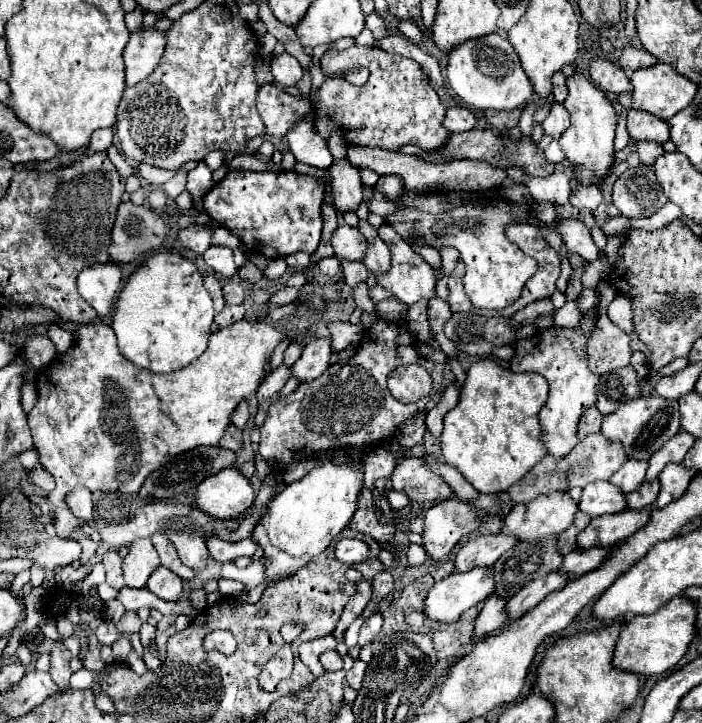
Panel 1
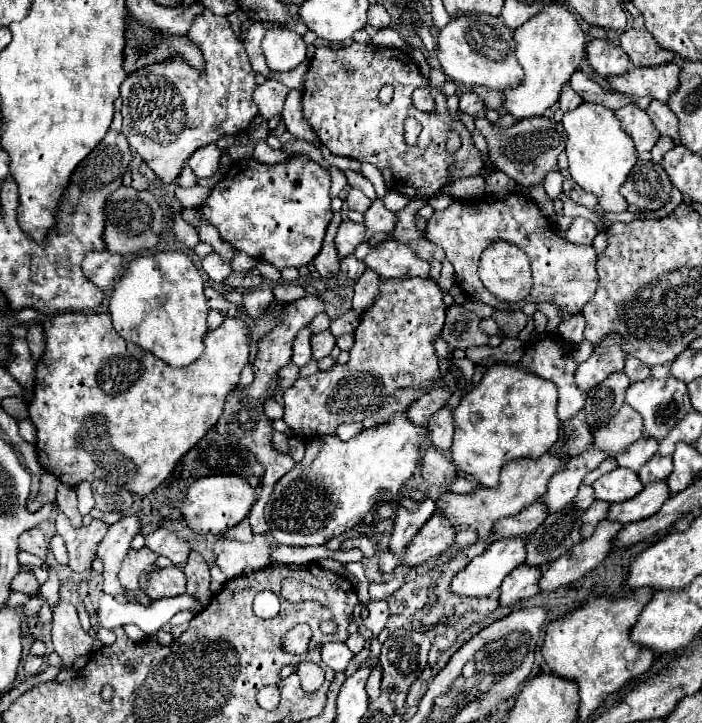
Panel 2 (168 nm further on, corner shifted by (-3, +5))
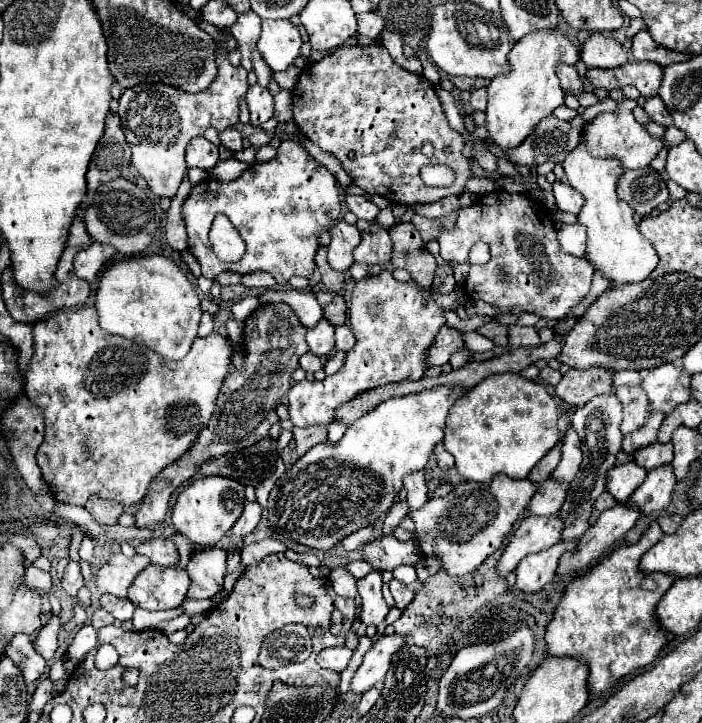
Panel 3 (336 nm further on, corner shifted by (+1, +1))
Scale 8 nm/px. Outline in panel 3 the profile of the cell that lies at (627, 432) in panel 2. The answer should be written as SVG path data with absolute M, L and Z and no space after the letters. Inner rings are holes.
M623 386L615 390L615 396L619 398L623 406L623 422L621 432L629 434L645 424L645 418L649 414L649 398L641 386Z

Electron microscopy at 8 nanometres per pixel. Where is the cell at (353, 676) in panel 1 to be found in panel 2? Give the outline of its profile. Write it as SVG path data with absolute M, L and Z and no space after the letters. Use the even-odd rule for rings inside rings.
M377 666L377 668L373 668L371 670L373 674L369 674L369 678L367 678L367 694L369 694L369 698L371 700L375 700L377 696L379 696L379 682L381 682L381 668Z

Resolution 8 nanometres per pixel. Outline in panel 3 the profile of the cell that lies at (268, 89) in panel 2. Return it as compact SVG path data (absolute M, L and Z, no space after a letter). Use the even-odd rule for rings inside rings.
M259 84L249 86L245 98L249 104L249 112L251 112L251 118L249 118L251 126L261 126L273 116L273 96L269 94L267 88Z

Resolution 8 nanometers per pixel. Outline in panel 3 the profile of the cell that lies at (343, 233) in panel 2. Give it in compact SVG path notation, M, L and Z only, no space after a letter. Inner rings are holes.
M339 220L331 226L329 234L331 234L331 244L327 246L329 264L331 268L345 272L353 264L353 250L361 240L361 232L357 230L357 226Z

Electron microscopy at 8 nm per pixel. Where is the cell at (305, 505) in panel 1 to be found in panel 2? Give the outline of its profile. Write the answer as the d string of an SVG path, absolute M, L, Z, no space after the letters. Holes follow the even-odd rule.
M399 414L383 426L363 430L349 442L341 442L339 436L311 440L305 458L293 468L293 474L287 472L275 484L265 506L269 532L279 544L321 546L355 528L377 502L379 488L397 494L401 484L415 472L425 434L425 430L407 420L407 414Z

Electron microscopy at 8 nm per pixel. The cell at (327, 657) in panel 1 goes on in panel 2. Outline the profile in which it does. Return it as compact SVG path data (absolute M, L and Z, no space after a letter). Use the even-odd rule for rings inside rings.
M329 642L329 644L323 644L321 658L331 670L343 672L347 668L347 664L351 662L353 652L343 642Z

